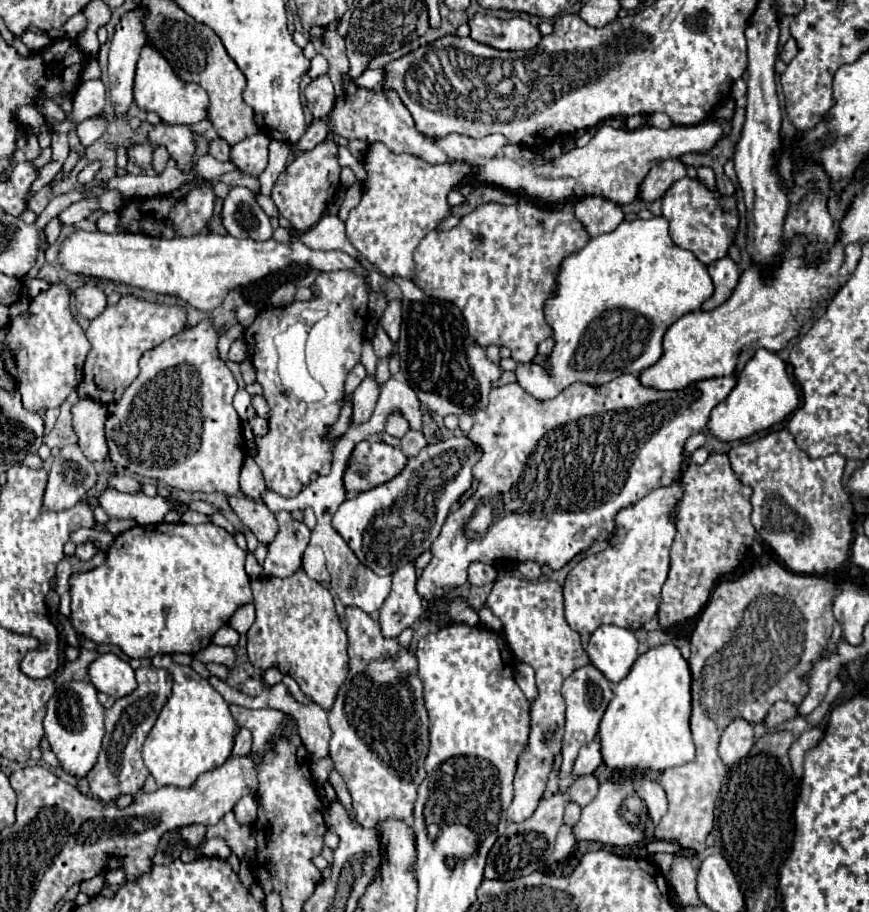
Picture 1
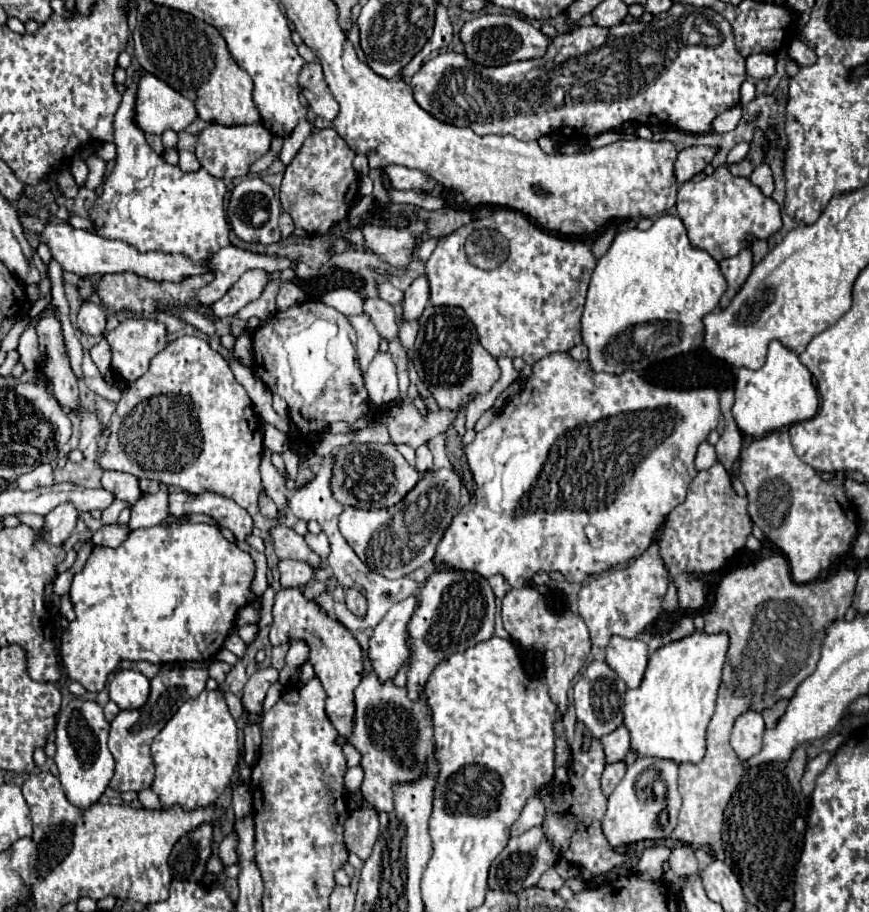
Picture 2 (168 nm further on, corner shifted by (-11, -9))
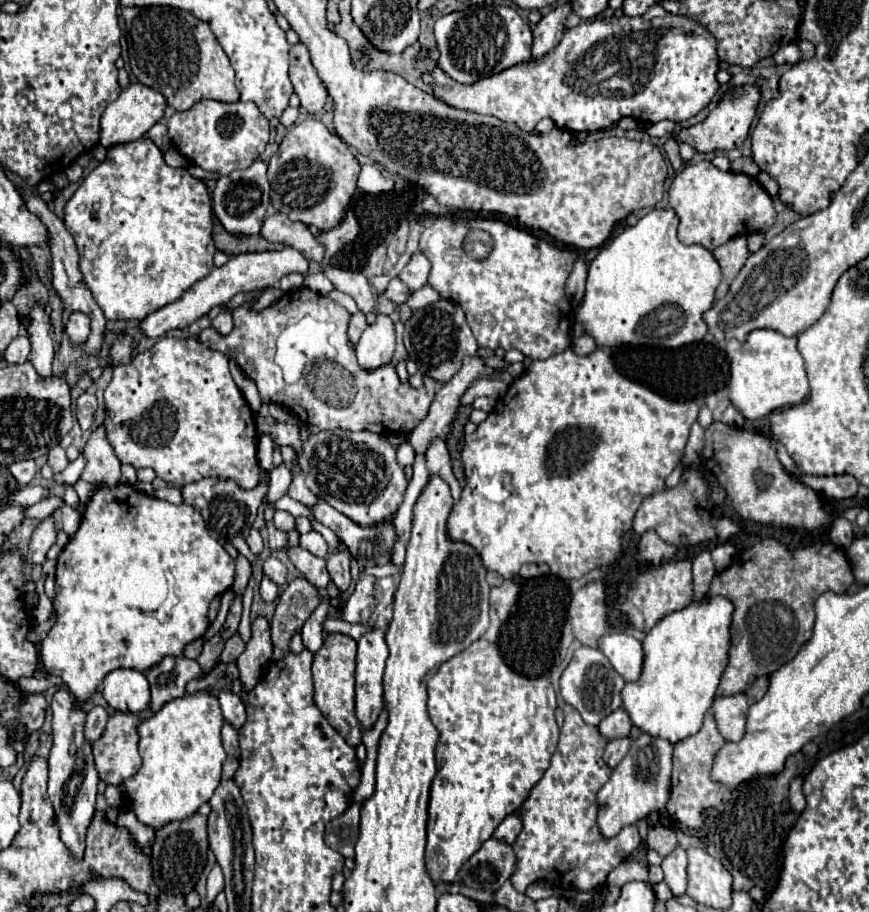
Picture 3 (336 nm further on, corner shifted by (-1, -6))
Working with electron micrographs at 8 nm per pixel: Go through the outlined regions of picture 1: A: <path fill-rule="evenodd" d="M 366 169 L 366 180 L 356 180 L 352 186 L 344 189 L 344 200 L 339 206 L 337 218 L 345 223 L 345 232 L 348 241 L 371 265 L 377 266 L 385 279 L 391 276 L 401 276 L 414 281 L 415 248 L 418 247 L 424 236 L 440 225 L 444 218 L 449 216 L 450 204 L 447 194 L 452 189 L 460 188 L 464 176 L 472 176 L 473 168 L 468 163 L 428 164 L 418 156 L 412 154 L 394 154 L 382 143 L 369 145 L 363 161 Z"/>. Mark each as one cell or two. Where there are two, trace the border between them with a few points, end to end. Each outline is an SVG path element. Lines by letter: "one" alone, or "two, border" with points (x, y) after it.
A: two, border (363, 181), (360, 201), (348, 213), (345, 222)

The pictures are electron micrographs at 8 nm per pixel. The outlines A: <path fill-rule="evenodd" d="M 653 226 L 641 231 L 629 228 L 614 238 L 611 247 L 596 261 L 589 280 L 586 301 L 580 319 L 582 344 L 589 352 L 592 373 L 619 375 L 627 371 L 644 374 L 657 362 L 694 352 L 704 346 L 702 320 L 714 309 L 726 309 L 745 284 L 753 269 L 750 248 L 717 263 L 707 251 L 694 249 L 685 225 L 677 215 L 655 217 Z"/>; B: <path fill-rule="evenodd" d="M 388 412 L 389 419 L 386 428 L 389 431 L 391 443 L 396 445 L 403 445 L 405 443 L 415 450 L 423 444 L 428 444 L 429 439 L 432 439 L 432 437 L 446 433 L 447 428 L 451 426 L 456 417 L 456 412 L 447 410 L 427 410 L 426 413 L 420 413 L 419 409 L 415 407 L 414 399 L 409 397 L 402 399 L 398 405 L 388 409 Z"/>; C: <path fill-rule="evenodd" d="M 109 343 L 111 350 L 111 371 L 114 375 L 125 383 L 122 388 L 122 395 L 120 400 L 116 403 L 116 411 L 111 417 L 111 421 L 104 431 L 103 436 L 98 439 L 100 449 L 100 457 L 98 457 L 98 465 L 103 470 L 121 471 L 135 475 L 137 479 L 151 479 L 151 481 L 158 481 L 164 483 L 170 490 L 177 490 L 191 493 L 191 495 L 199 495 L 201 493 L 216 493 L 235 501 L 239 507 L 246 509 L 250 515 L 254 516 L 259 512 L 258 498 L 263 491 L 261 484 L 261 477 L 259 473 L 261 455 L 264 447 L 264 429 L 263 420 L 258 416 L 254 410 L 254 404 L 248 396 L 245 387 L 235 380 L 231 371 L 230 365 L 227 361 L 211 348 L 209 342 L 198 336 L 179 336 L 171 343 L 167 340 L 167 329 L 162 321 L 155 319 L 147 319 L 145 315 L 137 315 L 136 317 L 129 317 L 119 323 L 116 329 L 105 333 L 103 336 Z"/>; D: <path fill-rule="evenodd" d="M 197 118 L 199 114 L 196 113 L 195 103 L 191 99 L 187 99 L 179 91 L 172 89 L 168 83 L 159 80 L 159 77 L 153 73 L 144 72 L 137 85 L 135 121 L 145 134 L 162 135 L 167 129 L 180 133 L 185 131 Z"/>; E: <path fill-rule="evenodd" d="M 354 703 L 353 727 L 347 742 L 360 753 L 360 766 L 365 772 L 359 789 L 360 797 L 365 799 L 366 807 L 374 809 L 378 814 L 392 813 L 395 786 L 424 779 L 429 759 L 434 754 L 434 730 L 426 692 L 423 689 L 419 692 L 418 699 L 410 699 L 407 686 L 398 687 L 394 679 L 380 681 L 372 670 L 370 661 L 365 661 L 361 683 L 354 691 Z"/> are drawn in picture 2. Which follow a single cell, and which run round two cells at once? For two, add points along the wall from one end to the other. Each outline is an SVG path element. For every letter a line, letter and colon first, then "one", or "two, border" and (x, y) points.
A: two, border (718, 263), (720, 273), (725, 279), (727, 286), (720, 296), (718, 307)
B: one
C: two, border (168, 343), (149, 362), (147, 370), (129, 386), (124, 388)
D: one
E: one

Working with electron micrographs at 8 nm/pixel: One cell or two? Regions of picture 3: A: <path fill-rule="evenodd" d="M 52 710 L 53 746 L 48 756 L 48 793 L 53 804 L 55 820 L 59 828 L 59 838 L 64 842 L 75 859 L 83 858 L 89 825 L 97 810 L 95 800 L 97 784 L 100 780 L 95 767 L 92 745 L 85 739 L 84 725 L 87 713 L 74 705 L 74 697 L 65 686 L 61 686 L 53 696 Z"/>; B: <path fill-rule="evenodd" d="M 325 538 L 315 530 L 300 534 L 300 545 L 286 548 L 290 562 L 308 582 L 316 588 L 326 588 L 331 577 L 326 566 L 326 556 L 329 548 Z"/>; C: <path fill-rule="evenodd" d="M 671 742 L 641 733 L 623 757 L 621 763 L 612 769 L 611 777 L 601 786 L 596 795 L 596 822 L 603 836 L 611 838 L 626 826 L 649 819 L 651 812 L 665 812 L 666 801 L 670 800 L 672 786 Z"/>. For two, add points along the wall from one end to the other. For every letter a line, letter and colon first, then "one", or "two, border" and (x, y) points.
A: one
B: two, border (300, 546), (314, 555), (324, 558)
C: one

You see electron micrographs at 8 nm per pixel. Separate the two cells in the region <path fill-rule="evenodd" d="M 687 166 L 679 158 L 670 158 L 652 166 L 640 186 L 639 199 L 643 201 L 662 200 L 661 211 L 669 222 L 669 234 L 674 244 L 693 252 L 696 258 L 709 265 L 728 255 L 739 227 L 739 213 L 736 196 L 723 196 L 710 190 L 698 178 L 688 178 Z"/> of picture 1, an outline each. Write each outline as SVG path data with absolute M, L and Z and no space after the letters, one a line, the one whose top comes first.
M670 158L652 166L648 175L640 186L639 199L643 201L656 201L664 196L664 193L676 180L687 177L687 166L679 158Z
M684 177L676 180L661 200L661 211L669 222L669 234L674 244L693 252L705 265L728 255L739 227L735 195L723 196L704 186L698 178Z

